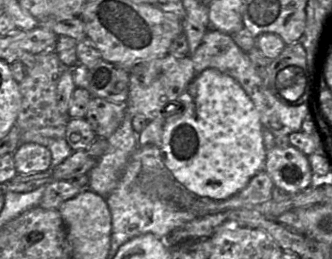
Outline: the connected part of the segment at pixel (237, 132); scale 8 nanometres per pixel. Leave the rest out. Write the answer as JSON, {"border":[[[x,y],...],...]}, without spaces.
{"border":[[[206,69],[181,94],[179,106],[179,112],[165,121],[159,146],[173,180],[189,192],[215,200],[239,193],[263,169],[267,156],[253,101],[234,78]]]}

